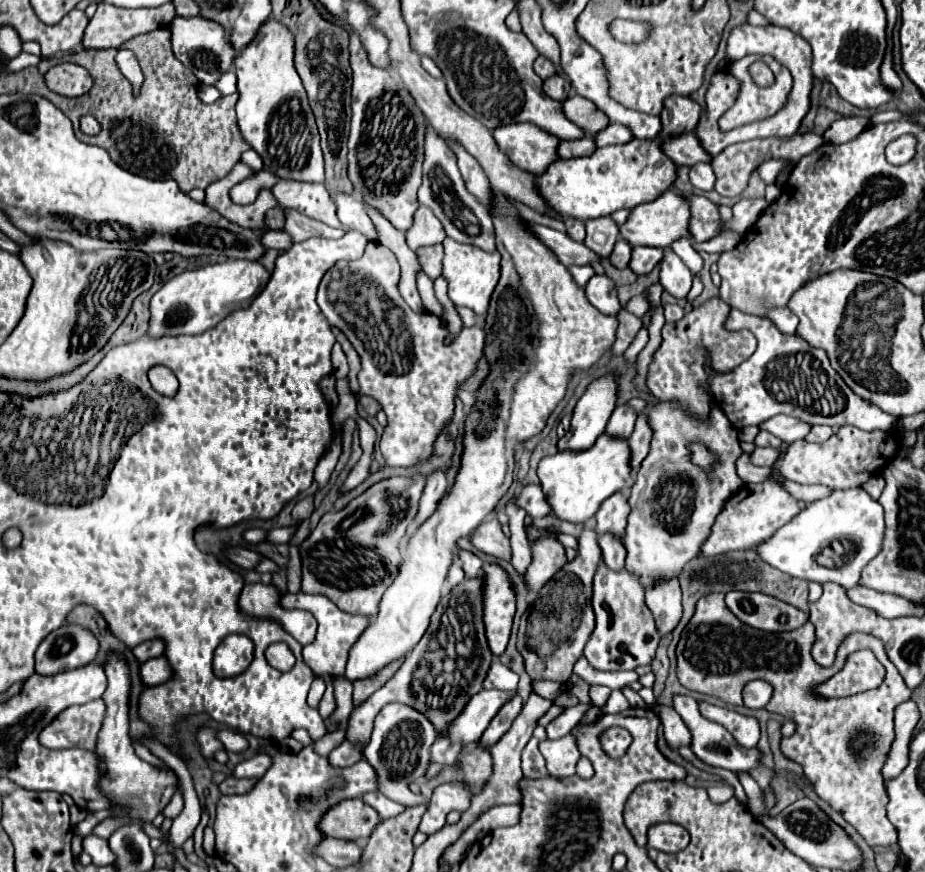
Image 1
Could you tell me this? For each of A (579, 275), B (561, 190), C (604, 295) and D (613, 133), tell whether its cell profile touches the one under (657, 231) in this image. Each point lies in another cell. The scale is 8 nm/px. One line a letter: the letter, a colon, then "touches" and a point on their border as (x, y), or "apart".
A: apart
B: touches (651, 200)
C: apart
D: apart

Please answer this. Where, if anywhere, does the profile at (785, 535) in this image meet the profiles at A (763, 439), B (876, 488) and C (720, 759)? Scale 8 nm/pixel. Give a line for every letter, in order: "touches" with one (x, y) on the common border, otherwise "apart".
A: apart
B: touches (869, 494)
C: apart

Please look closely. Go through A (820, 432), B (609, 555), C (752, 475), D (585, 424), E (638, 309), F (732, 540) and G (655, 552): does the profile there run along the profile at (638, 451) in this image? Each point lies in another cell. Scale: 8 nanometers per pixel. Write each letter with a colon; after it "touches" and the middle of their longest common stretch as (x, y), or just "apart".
A: apart
B: apart
C: apart
D: apart
E: apart
F: apart
G: touches (649, 442)

